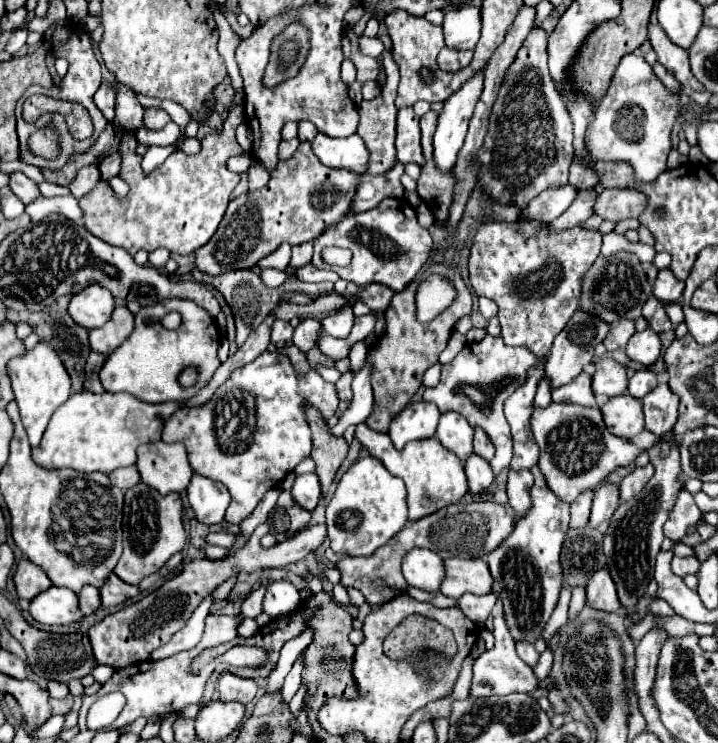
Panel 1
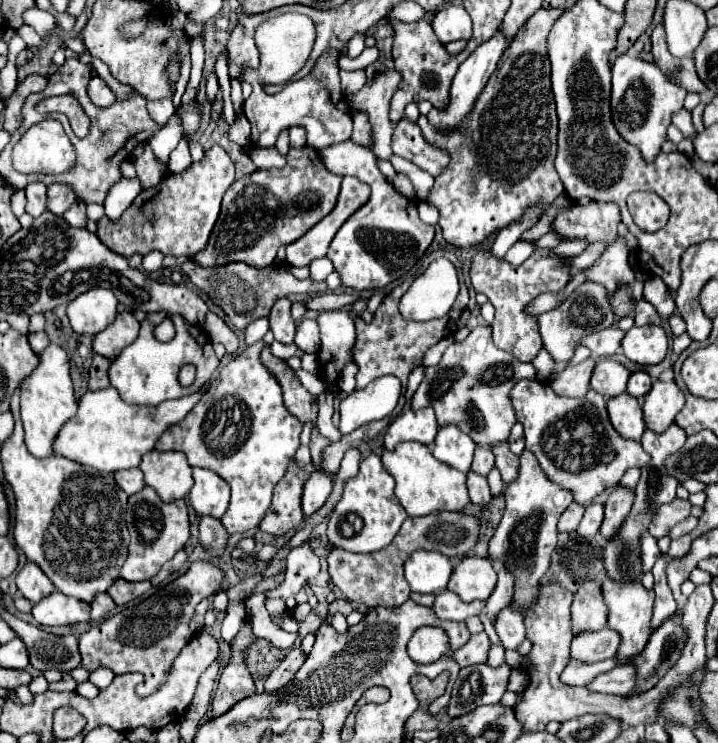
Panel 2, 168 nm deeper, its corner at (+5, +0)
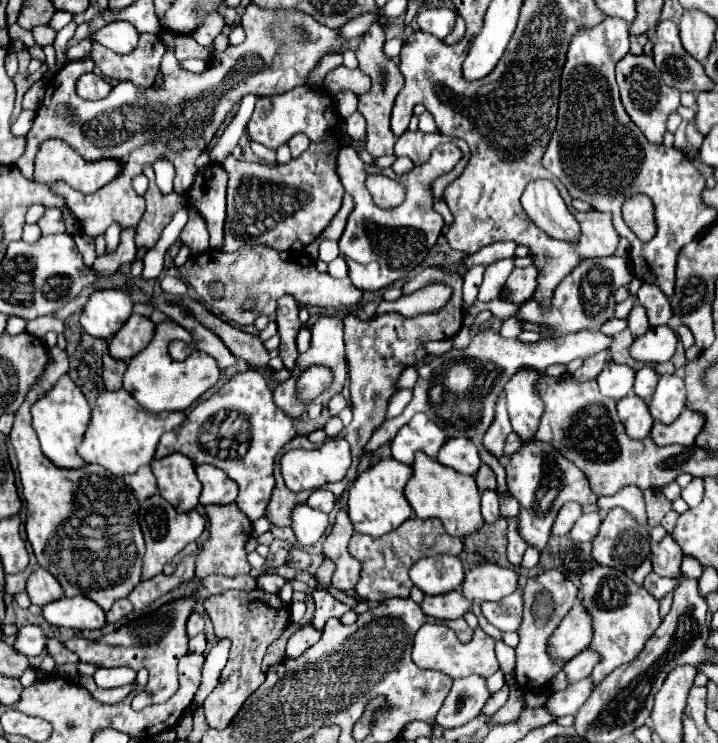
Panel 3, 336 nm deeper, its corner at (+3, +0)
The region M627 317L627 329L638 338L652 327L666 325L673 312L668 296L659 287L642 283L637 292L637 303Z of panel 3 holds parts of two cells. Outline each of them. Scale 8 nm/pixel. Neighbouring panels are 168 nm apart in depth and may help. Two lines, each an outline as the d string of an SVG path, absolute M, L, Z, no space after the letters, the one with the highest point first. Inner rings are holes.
M642 283L637 292L637 304L646 309L650 328L666 325L673 315L668 296L656 285Z
M635 304L627 317L627 329L631 331L633 338L638 338L650 329L646 309L642 305Z

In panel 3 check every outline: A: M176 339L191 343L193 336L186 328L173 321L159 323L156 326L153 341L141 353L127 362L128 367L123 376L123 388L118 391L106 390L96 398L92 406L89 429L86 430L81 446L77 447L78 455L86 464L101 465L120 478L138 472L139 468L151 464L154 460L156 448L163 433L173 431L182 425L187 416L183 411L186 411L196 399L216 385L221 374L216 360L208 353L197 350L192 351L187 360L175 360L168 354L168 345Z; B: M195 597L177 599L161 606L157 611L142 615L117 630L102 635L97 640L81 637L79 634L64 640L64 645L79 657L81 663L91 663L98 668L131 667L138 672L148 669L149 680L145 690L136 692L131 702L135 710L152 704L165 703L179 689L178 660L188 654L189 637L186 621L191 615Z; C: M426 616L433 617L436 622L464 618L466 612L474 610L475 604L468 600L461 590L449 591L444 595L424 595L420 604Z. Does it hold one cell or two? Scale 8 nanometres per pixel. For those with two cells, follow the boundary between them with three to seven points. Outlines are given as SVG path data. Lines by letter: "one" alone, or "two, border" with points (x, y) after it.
A: two, border (122, 388), (140, 405), (151, 412), (173, 410), (182, 412)
B: one
C: one

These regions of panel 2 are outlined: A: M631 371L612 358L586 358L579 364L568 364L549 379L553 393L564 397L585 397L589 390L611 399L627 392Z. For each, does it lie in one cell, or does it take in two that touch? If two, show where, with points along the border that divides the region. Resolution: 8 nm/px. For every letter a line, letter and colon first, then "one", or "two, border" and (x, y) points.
A: two, border (597, 359), (589, 380), (589, 387), (591, 389)

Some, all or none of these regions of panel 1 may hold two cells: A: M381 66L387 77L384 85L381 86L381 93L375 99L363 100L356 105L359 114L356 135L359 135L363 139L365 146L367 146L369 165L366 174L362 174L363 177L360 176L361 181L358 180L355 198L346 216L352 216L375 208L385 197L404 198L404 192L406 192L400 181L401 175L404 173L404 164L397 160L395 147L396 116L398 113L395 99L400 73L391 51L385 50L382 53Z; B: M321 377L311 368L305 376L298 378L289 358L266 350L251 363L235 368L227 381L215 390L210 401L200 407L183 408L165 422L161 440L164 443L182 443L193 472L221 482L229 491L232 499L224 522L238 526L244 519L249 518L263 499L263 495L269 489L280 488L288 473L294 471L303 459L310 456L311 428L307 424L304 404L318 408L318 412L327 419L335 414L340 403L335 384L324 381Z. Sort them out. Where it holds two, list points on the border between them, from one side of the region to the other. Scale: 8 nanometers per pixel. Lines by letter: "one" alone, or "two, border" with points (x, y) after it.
A: two, border (396, 159), (395, 163), (387, 171), (379, 175), (366, 174)
B: one

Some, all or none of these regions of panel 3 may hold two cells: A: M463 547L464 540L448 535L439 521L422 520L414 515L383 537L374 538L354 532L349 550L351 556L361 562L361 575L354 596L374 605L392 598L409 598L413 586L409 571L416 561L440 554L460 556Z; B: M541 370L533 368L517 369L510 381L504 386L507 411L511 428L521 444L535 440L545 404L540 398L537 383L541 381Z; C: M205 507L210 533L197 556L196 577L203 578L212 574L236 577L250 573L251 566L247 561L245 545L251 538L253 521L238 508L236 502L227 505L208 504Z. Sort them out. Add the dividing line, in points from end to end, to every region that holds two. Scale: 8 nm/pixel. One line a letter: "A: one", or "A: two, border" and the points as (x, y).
A: one
B: one
C: one

